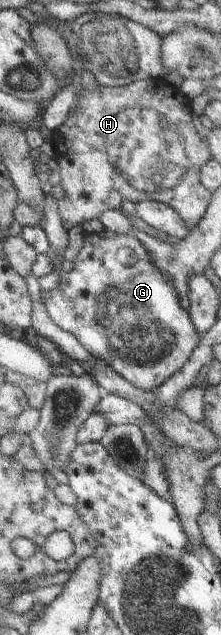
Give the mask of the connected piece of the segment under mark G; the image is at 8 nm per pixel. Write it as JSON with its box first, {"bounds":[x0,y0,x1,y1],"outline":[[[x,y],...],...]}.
{"bounds":[42,228,202,392],"outline":[[[104,228],[98,233],[84,234],[83,246],[73,261],[73,270],[68,274],[61,275],[61,280],[62,283],[60,283],[60,286],[42,293],[42,299],[44,299],[44,305],[46,305],[48,315],[50,315],[58,327],[61,327],[66,332],[72,333],[93,356],[104,359],[114,371],[117,371],[130,383],[137,385],[138,389],[154,392],[161,385],[164,385],[166,381],[170,380],[172,376],[182,371],[182,368],[191,359],[191,355],[195,352],[195,349],[199,347],[202,334],[196,331],[196,326],[192,323],[192,318],[188,315],[187,310],[182,309],[182,305],[180,305],[180,293],[174,289],[172,281],[164,277],[163,273],[160,273],[160,269],[156,267],[155,261],[152,259],[152,254],[146,249],[146,245],[132,233],[118,234]]]}

